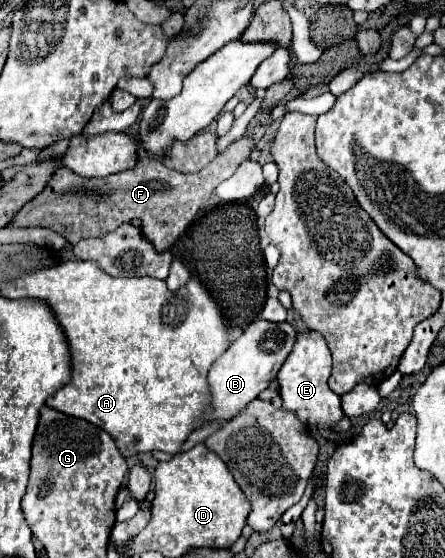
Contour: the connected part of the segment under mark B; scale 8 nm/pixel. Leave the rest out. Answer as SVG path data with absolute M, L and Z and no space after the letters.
M254 320L238 340L212 364L208 372L208 384L212 392L212 406L216 408L214 420L232 420L238 416L248 402L252 402L262 390L276 380L278 370L290 356L296 344L296 328L288 322L266 322Z

